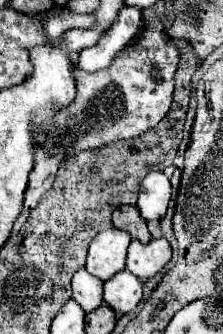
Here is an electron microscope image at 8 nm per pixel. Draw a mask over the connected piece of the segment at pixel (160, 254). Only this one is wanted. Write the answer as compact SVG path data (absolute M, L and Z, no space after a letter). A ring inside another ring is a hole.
M165 237L151 239L147 245L133 239L129 245L127 269L141 281L155 277L169 261L171 261L171 247Z

